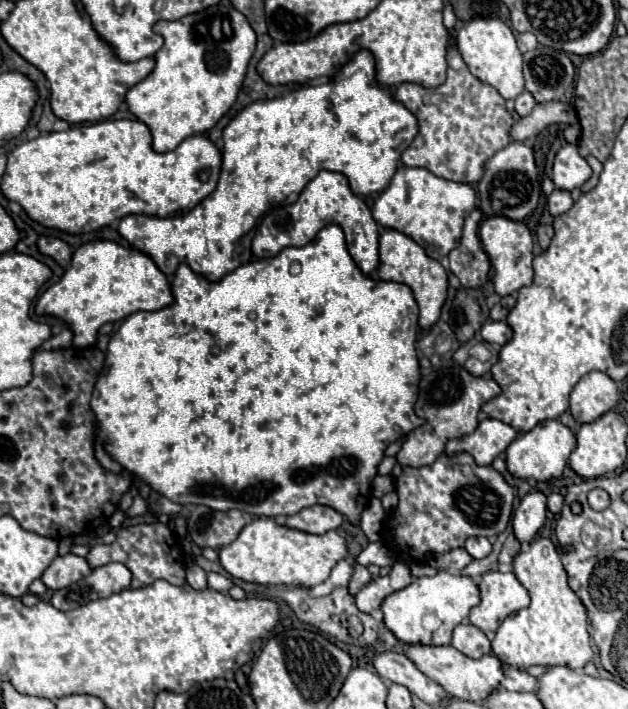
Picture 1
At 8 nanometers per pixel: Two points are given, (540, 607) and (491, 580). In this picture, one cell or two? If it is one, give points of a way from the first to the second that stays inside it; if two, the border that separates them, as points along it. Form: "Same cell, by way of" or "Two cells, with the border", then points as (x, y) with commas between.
Two cells, with the border (491, 637), (496, 634), (500, 623), (506, 617), (517, 613), (520, 609), (525, 609), (531, 603), (528, 590), (518, 581), (511, 568)

